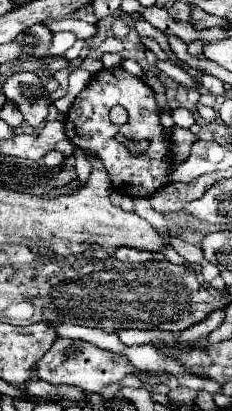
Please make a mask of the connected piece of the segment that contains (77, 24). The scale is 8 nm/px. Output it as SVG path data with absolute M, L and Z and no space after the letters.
M63 19L45 25L51 32L70 31L75 34L77 39L86 39L96 34L94 25L80 19Z

